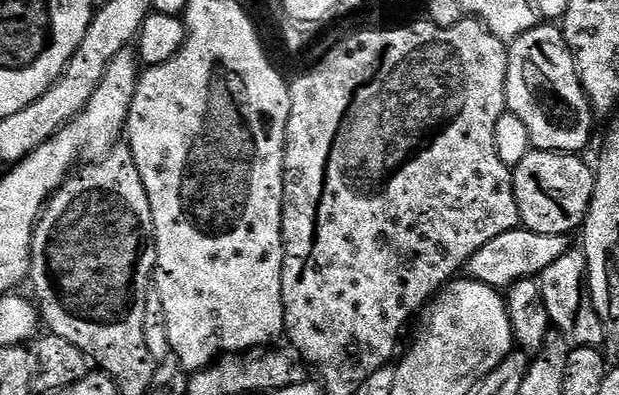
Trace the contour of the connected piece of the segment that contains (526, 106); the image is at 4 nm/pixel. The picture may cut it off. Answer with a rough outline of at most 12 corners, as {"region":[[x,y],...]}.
{"region":[[562,27],[507,49],[532,149],[582,153],[597,123]]}

